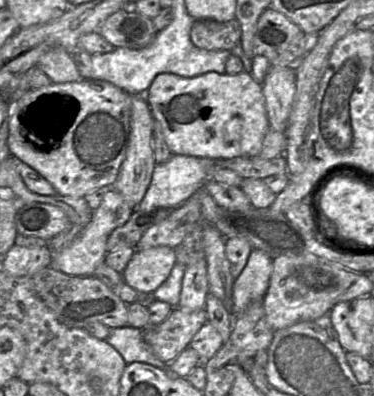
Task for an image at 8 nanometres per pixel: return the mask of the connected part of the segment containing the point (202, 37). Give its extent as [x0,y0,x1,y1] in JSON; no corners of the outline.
[190,18,241,50]

